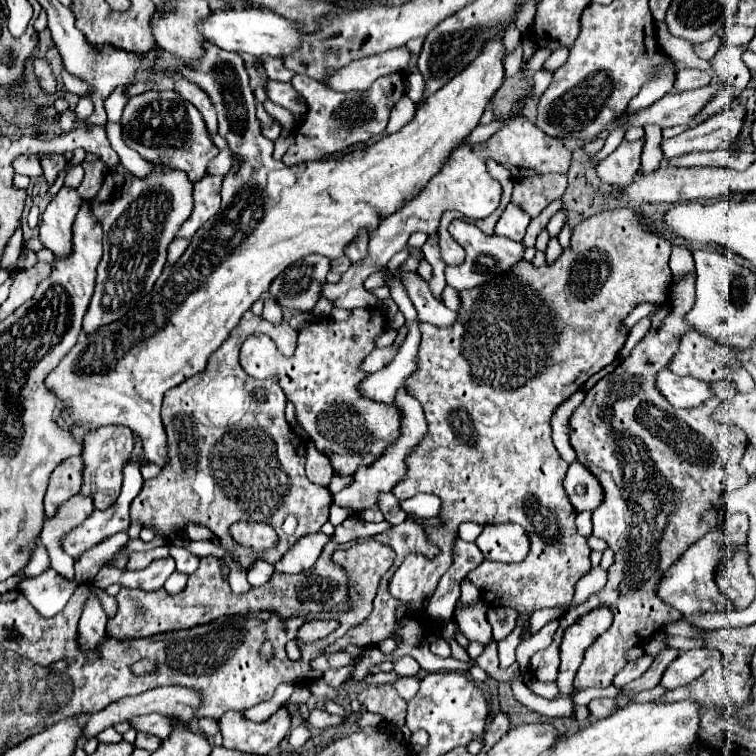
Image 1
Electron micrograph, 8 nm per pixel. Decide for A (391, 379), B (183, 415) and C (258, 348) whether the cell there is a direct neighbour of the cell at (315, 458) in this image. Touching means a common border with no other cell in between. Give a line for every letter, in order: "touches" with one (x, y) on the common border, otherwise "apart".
A: apart
B: touches (305, 472)
C: touches (325, 454)

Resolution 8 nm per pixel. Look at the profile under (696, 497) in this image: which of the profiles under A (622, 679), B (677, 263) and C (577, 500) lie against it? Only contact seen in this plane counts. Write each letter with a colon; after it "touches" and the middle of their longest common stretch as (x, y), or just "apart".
A: touches (617, 673)
B: touches (682, 277)
C: touches (597, 481)

